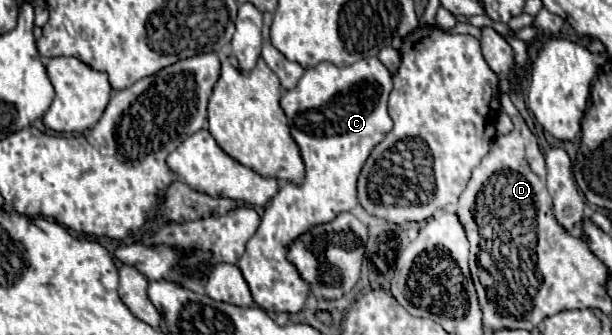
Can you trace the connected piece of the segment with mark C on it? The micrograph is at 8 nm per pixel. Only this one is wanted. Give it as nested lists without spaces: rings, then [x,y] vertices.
[[[364,58],[344,68],[320,62],[304,72],[294,90],[282,94],[280,106],[306,164],[306,176],[298,186],[286,180],[280,182],[278,196],[264,210],[258,230],[246,242],[246,252],[238,260],[252,298],[262,310],[270,314],[296,314],[304,310],[312,294],[310,284],[302,278],[296,264],[286,258],[288,248],[298,236],[314,226],[332,222],[338,214],[358,204],[358,174],[372,148],[392,130],[392,118],[386,108],[390,90],[392,74],[388,68],[378,58]]]

